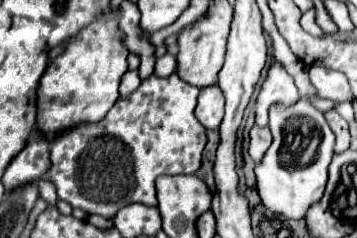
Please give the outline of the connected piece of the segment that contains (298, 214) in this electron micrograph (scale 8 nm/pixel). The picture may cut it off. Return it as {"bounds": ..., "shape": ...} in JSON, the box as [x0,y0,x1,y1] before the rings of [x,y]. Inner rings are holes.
{"bounds":[256,100,334,220],"shape":[[[306,100],[288,108],[272,106],[270,130],[274,142],[256,166],[256,188],[268,210],[300,220],[306,216],[308,208],[324,196],[328,166],[334,156],[334,132],[326,124],[324,114]]]}

